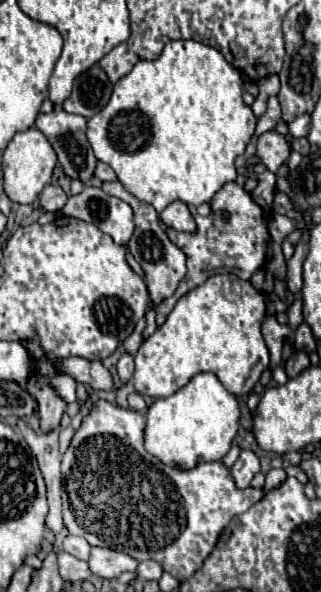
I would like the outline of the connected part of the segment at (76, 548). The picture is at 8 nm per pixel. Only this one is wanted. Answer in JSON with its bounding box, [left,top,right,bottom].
[63,535,91,561]

